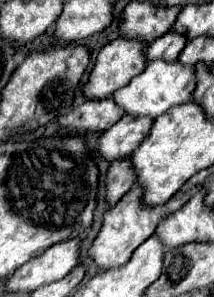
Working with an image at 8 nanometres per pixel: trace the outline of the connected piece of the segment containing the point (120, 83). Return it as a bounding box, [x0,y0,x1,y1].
[84,37,146,99]

